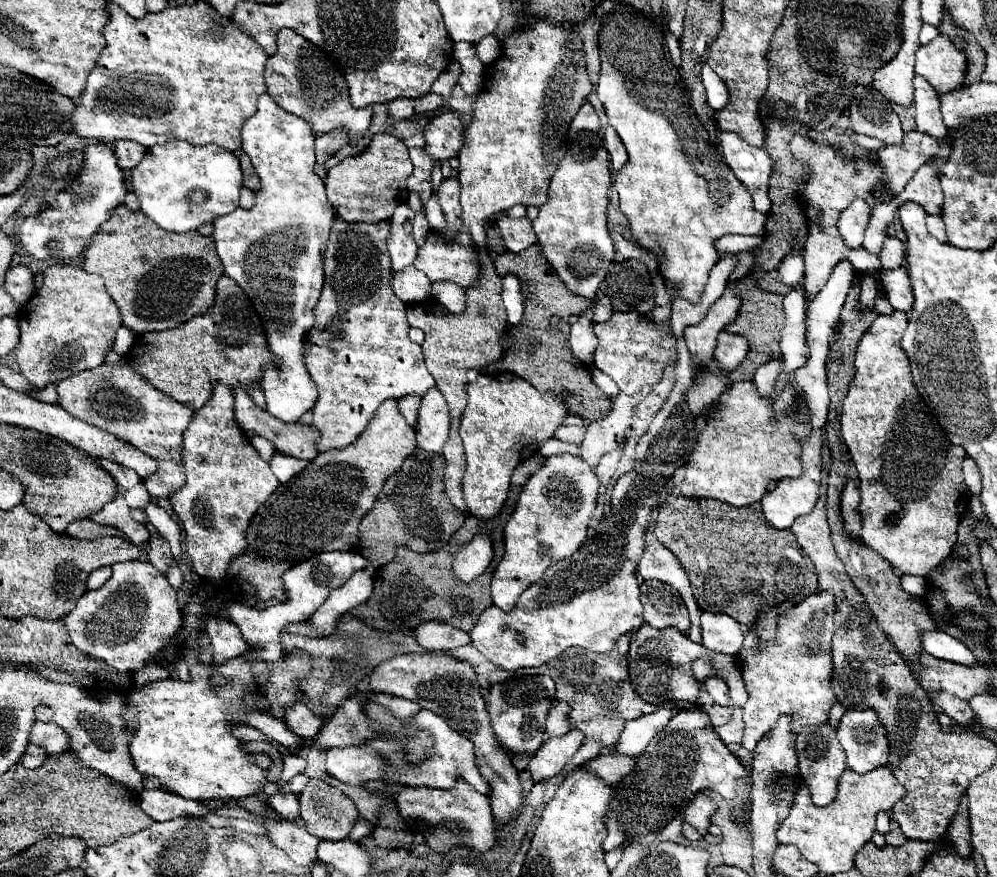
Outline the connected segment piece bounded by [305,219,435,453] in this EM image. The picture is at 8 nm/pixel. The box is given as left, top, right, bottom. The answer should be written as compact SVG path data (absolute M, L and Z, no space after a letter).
M335 219L329 245L325 251L325 287L315 307L317 325L307 339L305 363L307 369L319 389L319 401L313 407L313 421L321 435L317 439L317 451L325 453L331 449L341 449L351 445L367 427L377 407L387 399L401 399L407 395L423 397L431 387L435 387L435 379L425 367L421 347L409 341L407 331L407 305L393 293L389 287L391 279L391 259L387 251L387 237L391 235L389 221L379 223L345 223Z

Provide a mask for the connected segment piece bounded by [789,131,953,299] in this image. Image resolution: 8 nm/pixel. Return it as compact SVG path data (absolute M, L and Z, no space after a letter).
M911 131L903 137L901 145L881 147L879 151L871 151L871 155L853 157L853 159L849 159L837 145L821 145L813 141L809 135L799 135L799 133L793 135L789 147L793 157L803 165L807 165L811 171L809 181L797 193L801 197L807 215L807 229L809 229L805 241L805 277L801 281L805 285L805 291L809 293L807 295L809 299L813 297L813 293L817 293L817 289L821 289L821 285L825 285L829 273L841 259L849 259L855 271L877 271L881 267L879 257L869 253L867 249L846 247L837 227L841 212L851 205L853 199L863 199L869 207L873 207L881 193L891 193L891 195L901 193L909 183L909 179L915 175L915 171L931 161L937 165L937 177L939 177L941 165L949 159L953 151L951 149L953 135L949 131L945 139L937 139L921 131Z

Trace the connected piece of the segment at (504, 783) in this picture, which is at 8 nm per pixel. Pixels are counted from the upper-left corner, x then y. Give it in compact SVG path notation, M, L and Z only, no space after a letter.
M397 655L391 659L381 661L373 673L367 677L367 685L373 691L399 695L405 699L411 699L419 703L423 709L429 709L437 713L439 717L445 717L449 725L457 733L465 733L469 741L473 741L477 749L477 763L483 771L483 777L491 785L491 807L493 817L499 823L511 823L523 807L523 787L519 783L519 775L509 759L507 753L501 753L497 749L497 739L493 737L493 729L489 729L489 717L485 713L483 695L479 689L479 683L475 679L475 669L469 663L455 661L447 655Z

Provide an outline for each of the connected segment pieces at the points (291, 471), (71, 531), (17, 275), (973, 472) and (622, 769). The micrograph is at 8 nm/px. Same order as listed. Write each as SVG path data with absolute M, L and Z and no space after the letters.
M273 457L273 461L269 465L271 465L271 471L279 477L279 481L287 483L293 475L301 473L309 465L309 461L293 459L293 457Z
M81 519L81 521L73 521L69 523L67 535L77 537L77 539L99 539L99 537L125 537L119 529L115 527L105 527L105 525L97 525L91 519Z
M19 263L19 265L11 267L7 271L7 277L5 277L5 289L13 297L13 301L19 307L23 307L33 297L33 293L35 293L33 271L29 269L29 265Z
M971 457L965 459L963 473L965 473L965 483L967 483L969 491L973 495L979 495L981 493L981 475L979 475L979 469L977 469L977 465L975 465L975 461Z
M607 753L587 761L583 767L593 775L597 775L603 783L615 785L633 767L633 757L615 757L615 753Z

